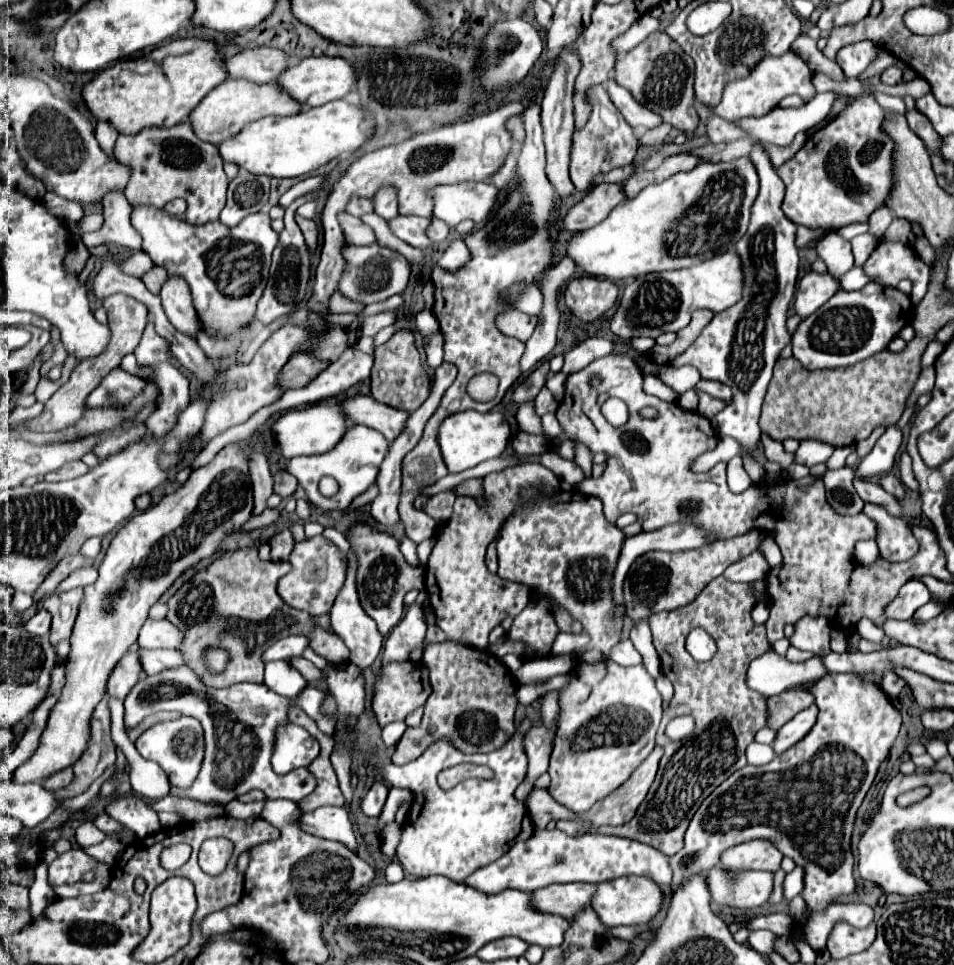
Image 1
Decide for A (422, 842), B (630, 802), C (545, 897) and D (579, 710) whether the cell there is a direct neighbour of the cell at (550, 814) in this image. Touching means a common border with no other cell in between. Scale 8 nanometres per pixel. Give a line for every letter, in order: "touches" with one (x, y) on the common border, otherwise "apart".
A: touches (529, 815)
B: touches (565, 818)
C: apart
D: touches (559, 803)

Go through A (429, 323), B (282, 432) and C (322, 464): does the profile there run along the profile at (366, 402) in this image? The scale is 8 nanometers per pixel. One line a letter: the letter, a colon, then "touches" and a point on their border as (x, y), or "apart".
A: apart
B: touches (344, 414)
C: touches (375, 430)

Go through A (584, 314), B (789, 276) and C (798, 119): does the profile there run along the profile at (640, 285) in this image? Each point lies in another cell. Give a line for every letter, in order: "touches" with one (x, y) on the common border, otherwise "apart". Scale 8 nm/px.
A: touches (619, 295)
B: touches (742, 282)
C: apart

